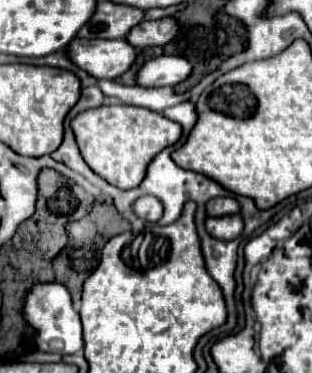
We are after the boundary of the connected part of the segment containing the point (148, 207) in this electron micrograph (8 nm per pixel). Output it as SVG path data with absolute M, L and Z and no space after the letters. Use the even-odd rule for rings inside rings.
M152 195L136 199L132 209L134 209L136 217L146 219L146 221L158 221L162 217L162 203L156 197L152 197Z

